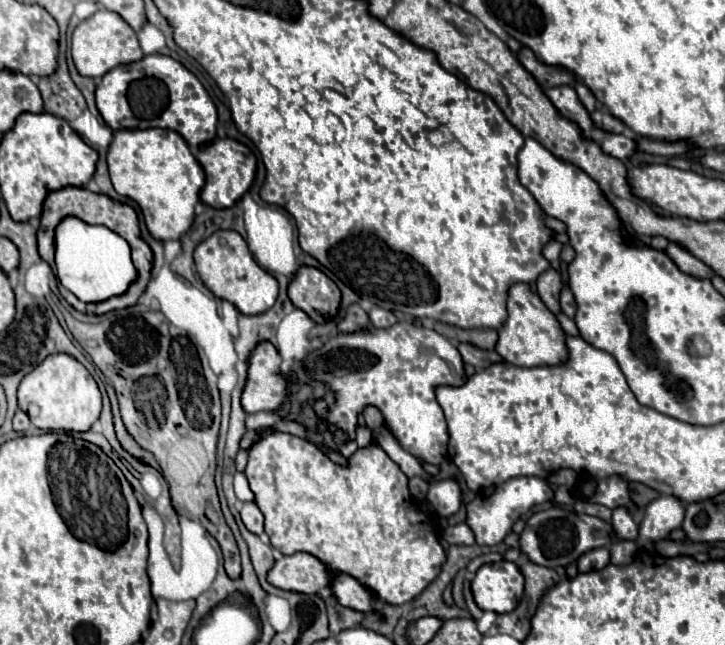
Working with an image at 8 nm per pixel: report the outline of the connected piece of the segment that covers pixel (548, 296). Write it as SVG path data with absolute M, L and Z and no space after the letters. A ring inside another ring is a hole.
M553 268L545 270L545 272L537 278L535 286L537 286L537 294L539 294L539 298L545 302L545 306L547 306L553 314L555 314L555 312L561 312L561 310L559 310L561 278L559 278L557 270L553 270Z

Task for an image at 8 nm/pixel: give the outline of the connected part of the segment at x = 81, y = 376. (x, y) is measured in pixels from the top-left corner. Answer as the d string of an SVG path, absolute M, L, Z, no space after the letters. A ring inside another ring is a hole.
M49 354L45 362L41 362L21 380L17 396L23 412L29 412L31 406L37 406L37 410L31 414L31 422L41 430L85 432L101 412L101 390L95 378L81 362L77 362L77 358L69 354Z

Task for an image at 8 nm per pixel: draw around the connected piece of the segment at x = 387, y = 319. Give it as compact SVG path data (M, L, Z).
M373 308L369 312L369 318L371 318L371 324L375 328L389 328L397 322L397 318L389 310L383 310L383 308Z

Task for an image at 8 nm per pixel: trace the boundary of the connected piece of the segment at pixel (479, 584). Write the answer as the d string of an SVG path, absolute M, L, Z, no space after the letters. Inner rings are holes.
M507 560L483 564L471 582L471 592L481 610L511 612L523 596L523 576L517 564Z

